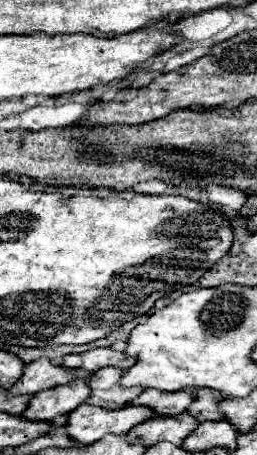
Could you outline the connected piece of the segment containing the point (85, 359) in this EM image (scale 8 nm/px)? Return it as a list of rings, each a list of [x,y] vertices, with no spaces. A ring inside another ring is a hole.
[[[92,349],[80,355],[66,355],[60,365],[68,367],[68,369],[84,369],[88,373],[94,373],[96,369],[114,365],[120,365],[120,359],[124,359],[124,355],[120,351],[112,351],[112,349]]]

